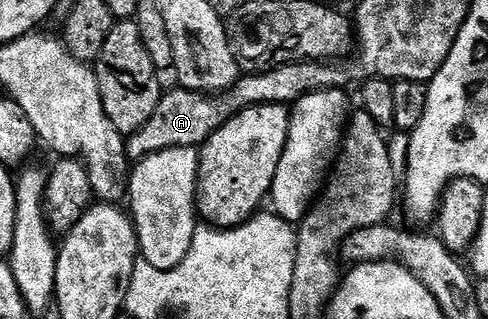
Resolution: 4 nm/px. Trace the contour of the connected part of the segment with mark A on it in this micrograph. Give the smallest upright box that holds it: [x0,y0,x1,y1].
[126,62,352,162]

